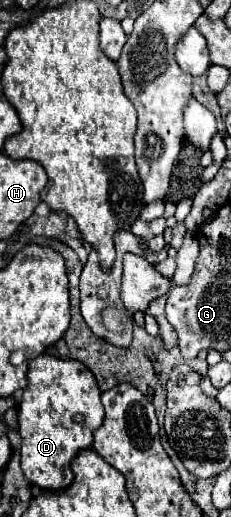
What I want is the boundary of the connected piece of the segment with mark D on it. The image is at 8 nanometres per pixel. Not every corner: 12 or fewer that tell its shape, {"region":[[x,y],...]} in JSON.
{"region":[[73,359],[31,360],[20,465],[43,490],[103,424],[101,390]]}

